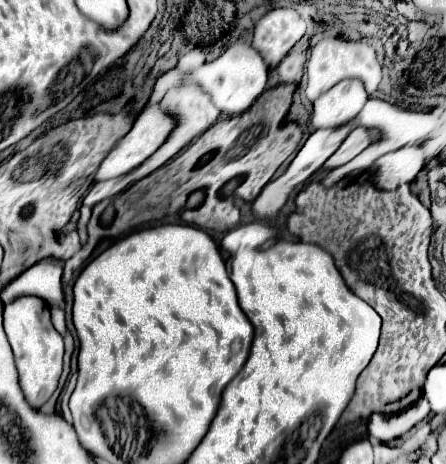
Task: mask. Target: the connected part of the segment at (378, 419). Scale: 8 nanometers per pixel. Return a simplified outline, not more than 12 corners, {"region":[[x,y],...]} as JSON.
{"region":[[420,396],[396,414],[372,414],[368,432],[380,442],[404,436],[428,414]]}

